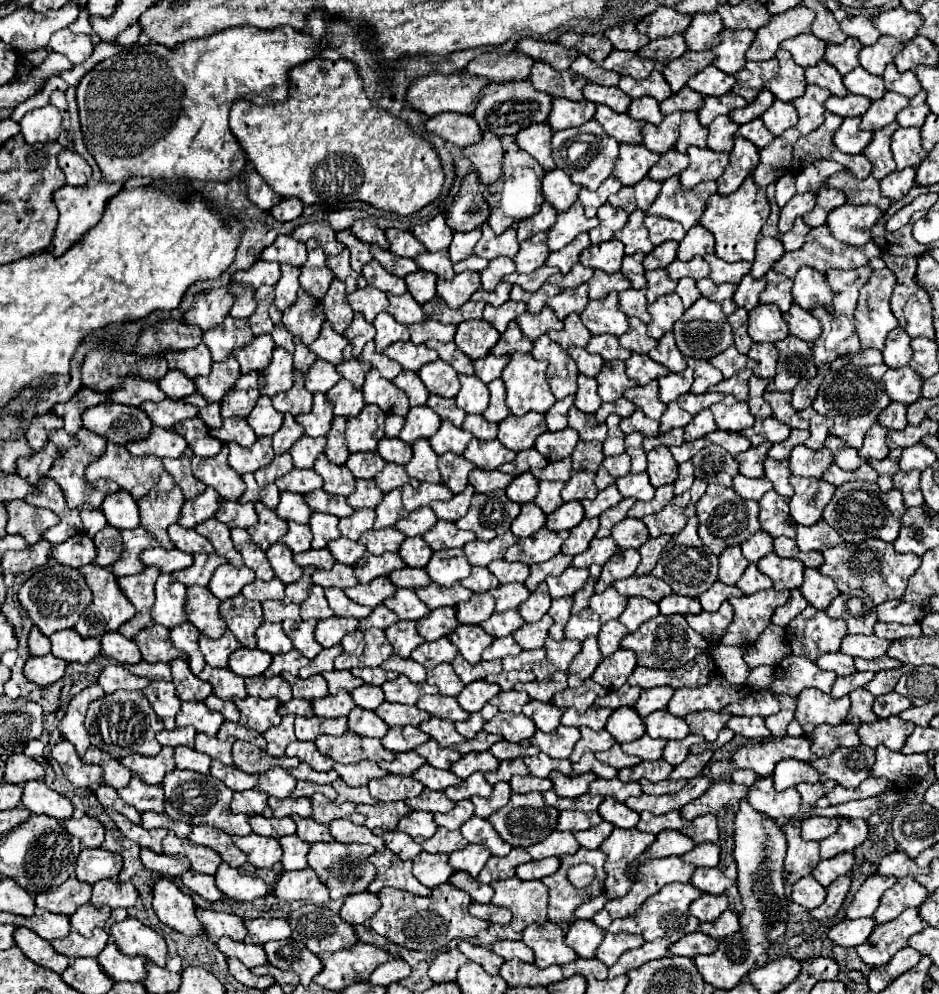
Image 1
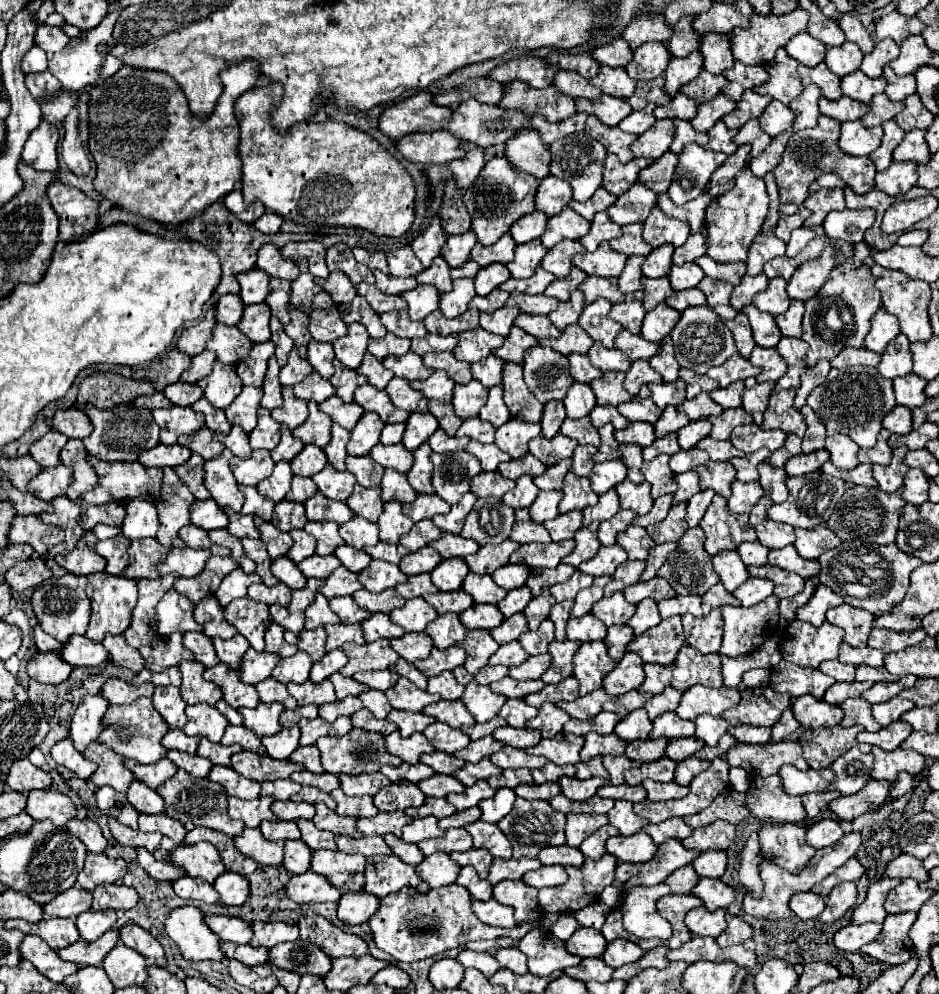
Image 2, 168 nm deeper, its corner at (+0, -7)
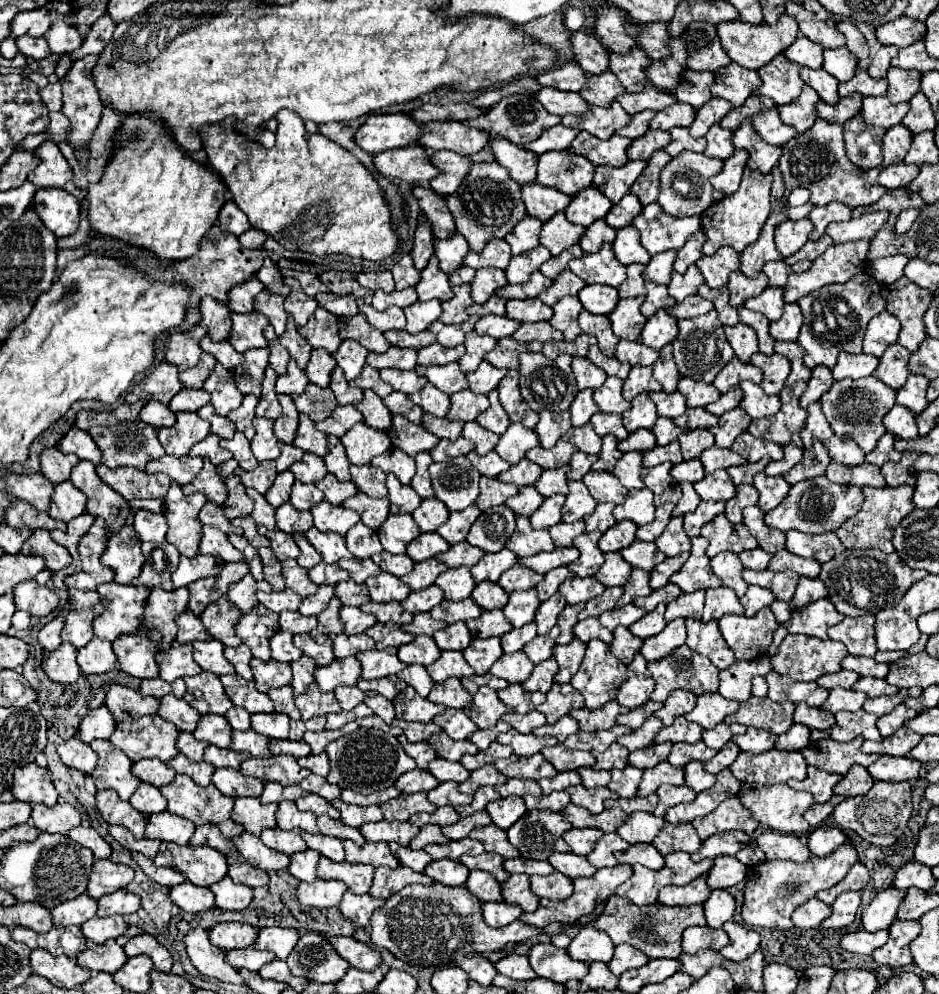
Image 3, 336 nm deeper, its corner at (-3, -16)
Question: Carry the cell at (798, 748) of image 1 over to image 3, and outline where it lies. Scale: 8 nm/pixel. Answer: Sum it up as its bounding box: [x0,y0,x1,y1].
[729,750,807,784]

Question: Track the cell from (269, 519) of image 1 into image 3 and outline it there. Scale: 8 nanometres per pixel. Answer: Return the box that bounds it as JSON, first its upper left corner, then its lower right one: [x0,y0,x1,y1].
[259,526,299,562]

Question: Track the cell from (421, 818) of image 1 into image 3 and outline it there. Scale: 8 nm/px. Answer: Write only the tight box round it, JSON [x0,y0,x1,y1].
[411,824,449,848]

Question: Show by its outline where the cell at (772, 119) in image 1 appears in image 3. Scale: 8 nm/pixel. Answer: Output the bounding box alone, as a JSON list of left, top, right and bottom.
[753,108,797,146]

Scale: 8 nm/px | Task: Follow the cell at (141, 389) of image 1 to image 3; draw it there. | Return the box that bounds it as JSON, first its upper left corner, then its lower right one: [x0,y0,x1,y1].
[141,402,175,428]

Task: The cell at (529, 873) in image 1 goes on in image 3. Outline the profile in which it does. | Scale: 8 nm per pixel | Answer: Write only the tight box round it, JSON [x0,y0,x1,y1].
[531,872,573,900]

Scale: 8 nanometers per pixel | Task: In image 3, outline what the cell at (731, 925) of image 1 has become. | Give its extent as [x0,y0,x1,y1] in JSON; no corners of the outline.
[721,922,759,962]

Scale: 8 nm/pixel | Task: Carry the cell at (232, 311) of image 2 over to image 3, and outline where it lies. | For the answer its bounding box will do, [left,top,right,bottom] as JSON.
[201,296,231,340]

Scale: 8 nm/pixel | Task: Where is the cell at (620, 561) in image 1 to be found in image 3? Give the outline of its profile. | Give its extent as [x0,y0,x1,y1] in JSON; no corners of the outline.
[615,568,651,608]

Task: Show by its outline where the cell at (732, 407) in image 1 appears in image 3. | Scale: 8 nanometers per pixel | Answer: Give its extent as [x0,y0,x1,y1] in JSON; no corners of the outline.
[711,408,751,448]

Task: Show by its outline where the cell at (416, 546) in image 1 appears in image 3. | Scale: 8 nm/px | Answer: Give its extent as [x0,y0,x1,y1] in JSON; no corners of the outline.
[401,558,447,590]

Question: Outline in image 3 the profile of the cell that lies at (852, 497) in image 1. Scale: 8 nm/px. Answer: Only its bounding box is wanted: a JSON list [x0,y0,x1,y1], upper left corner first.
[837,486,915,554]

